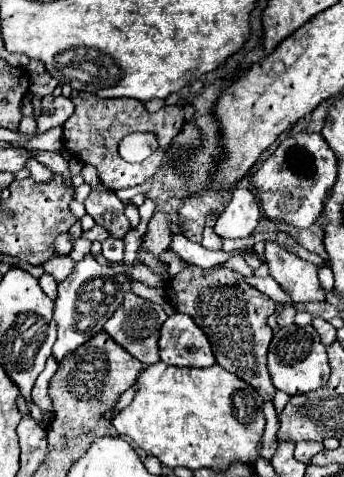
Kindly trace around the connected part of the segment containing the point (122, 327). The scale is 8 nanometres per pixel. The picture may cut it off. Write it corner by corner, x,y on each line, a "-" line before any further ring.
126,293
124,297
124,303
116,309
116,313
104,323
104,331
116,339
116,343
120,343
130,355
134,355
136,359
140,359
144,365
150,365
154,361
158,361
158,339
160,339
160,327
162,323
168,319
166,311
144,299
144,297
138,297
134,293

